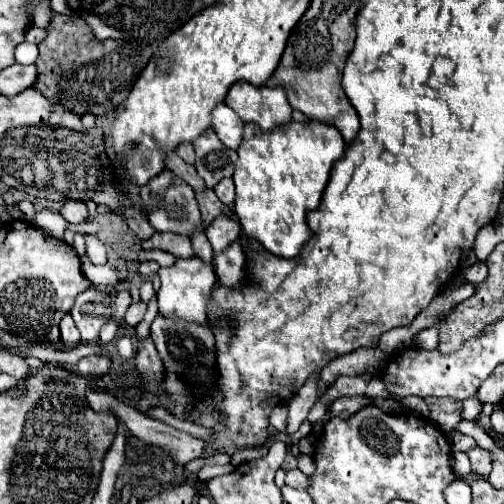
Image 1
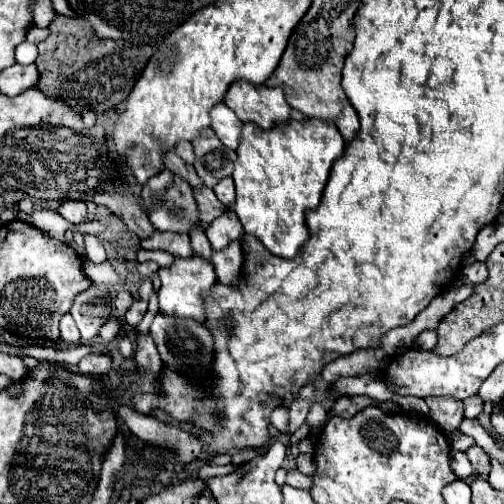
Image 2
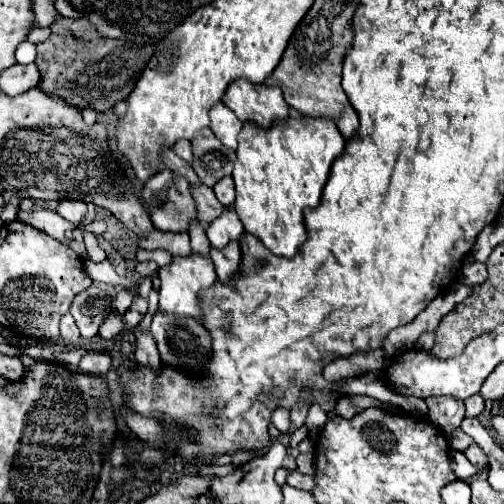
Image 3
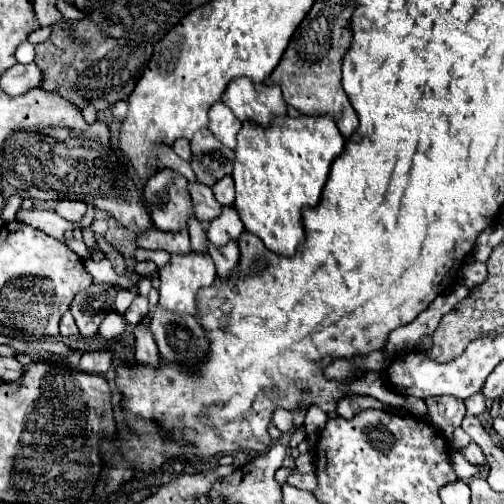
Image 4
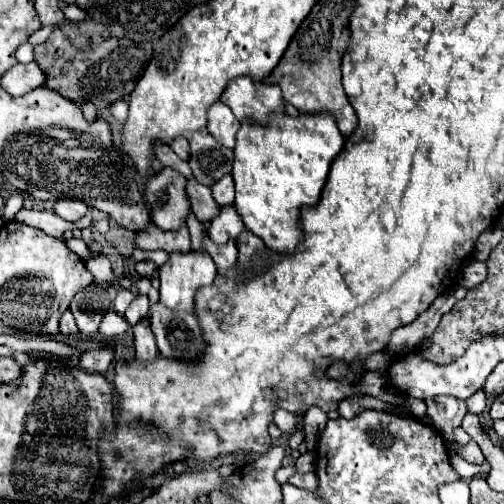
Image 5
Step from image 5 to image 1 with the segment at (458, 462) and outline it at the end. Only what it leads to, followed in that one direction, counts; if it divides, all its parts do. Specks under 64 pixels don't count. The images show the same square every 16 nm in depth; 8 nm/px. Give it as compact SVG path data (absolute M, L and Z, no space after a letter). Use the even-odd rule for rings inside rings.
M454 452L452 454L451 466L454 473L462 478L472 473L469 458L464 452Z

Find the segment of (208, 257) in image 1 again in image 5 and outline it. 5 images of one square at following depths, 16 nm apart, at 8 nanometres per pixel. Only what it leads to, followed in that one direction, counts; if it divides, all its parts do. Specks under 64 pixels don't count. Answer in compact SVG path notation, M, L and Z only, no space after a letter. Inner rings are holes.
M190 212L190 214L186 216L186 224L188 224L188 230L190 230L192 248L202 248L202 236L204 236L204 226L202 226L202 222Z

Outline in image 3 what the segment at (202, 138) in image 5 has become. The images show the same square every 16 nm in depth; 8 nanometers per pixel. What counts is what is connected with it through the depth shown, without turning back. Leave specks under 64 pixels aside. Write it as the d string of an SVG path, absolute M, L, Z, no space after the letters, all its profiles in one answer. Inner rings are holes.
M210 128L196 132L196 136L192 138L192 154L192 168L202 184L212 188L218 180L232 174L236 154L234 150L226 148Z

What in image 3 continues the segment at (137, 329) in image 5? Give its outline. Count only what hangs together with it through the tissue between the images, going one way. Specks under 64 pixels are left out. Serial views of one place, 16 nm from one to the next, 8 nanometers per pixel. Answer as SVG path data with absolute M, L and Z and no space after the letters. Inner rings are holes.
M140 326L134 328L134 334L136 334L136 352L134 352L136 362L142 366L150 366L150 368L158 370L160 354L158 354L158 348L152 340L152 334L148 330L142 330Z

